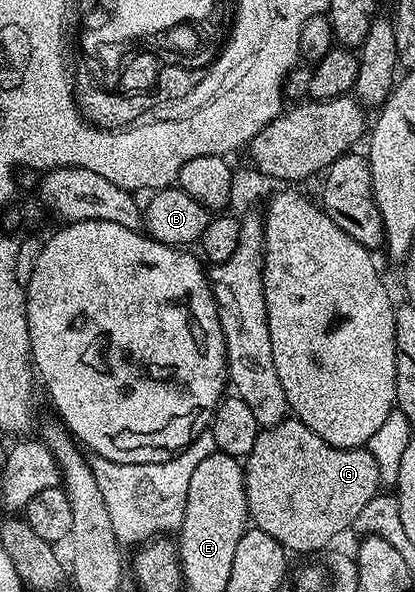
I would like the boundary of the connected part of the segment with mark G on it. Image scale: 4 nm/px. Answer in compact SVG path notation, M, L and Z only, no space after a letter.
M296 416L286 417L285 421L266 426L255 440L255 448L251 448L249 457L244 459L245 495L252 525L258 530L267 532L267 536L275 536L286 551L297 554L313 554L324 546L329 546L345 529L352 527L359 512L382 489L379 476L379 464L375 464L375 456L367 448L344 450L327 444L307 424L303 424Z

